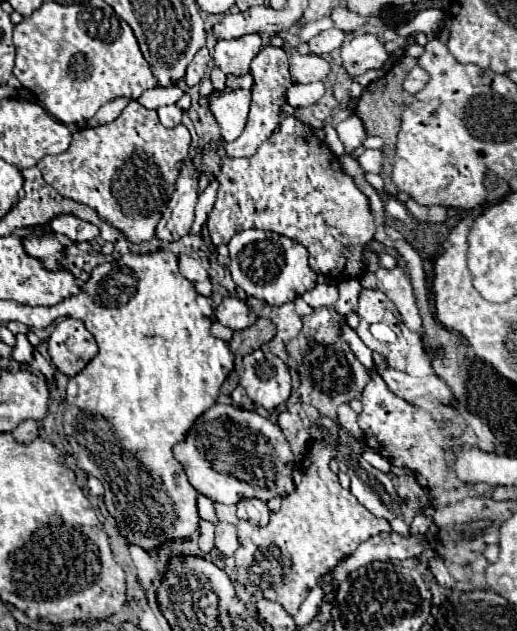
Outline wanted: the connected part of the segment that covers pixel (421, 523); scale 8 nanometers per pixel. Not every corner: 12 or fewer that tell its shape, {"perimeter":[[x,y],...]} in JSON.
{"perimeter":[[418,513],[410,533],[426,533],[434,525],[432,517]]}

